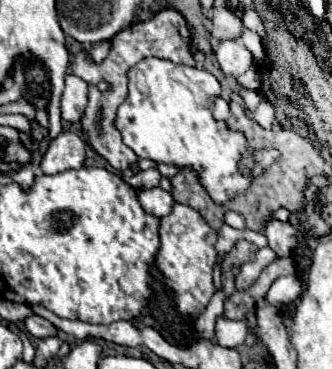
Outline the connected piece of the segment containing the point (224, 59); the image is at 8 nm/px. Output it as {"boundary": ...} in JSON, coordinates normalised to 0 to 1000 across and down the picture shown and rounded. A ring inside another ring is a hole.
{"boundary":[[[723,106],[663,111],[651,122],[651,138],[645,144],[651,144],[657,176],[675,192],[675,203],[717,209],[717,203],[741,198],[747,182],[765,171],[753,138],[735,127],[735,117]]]}

